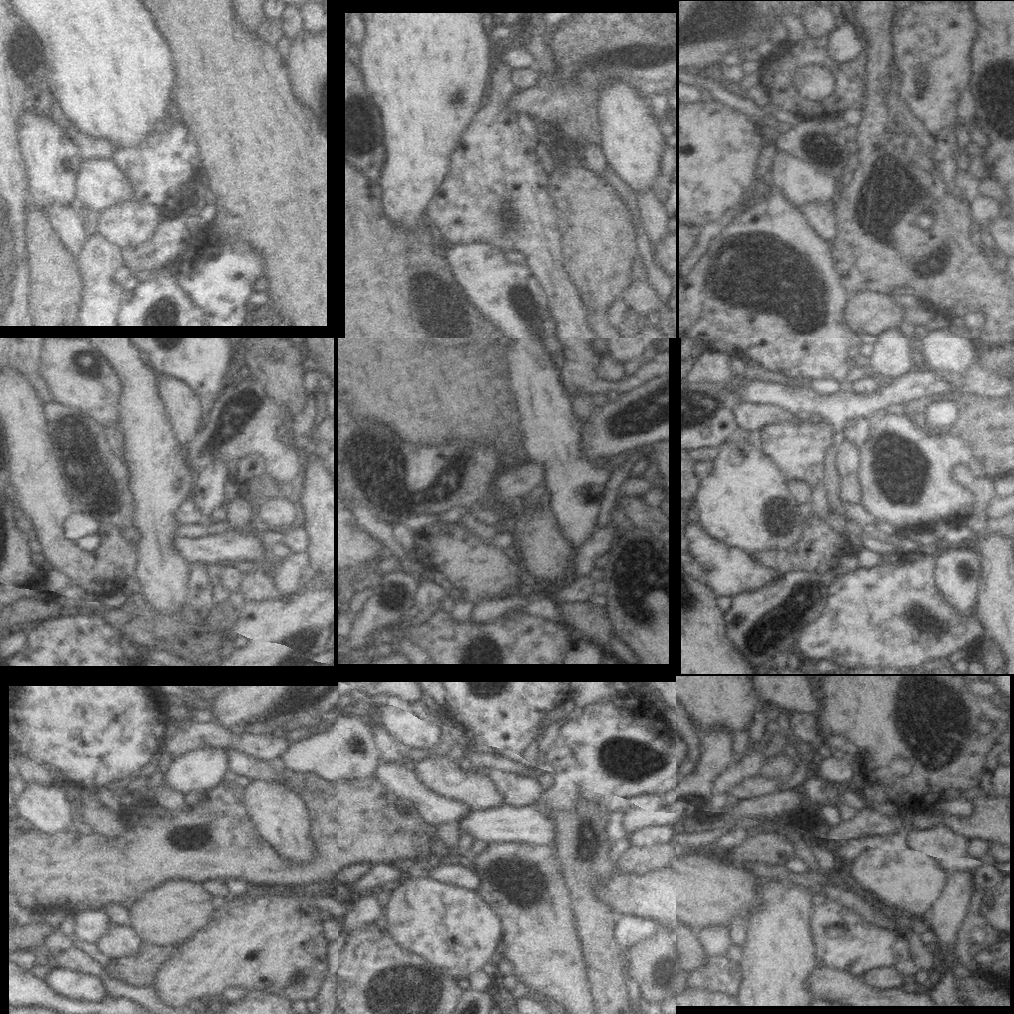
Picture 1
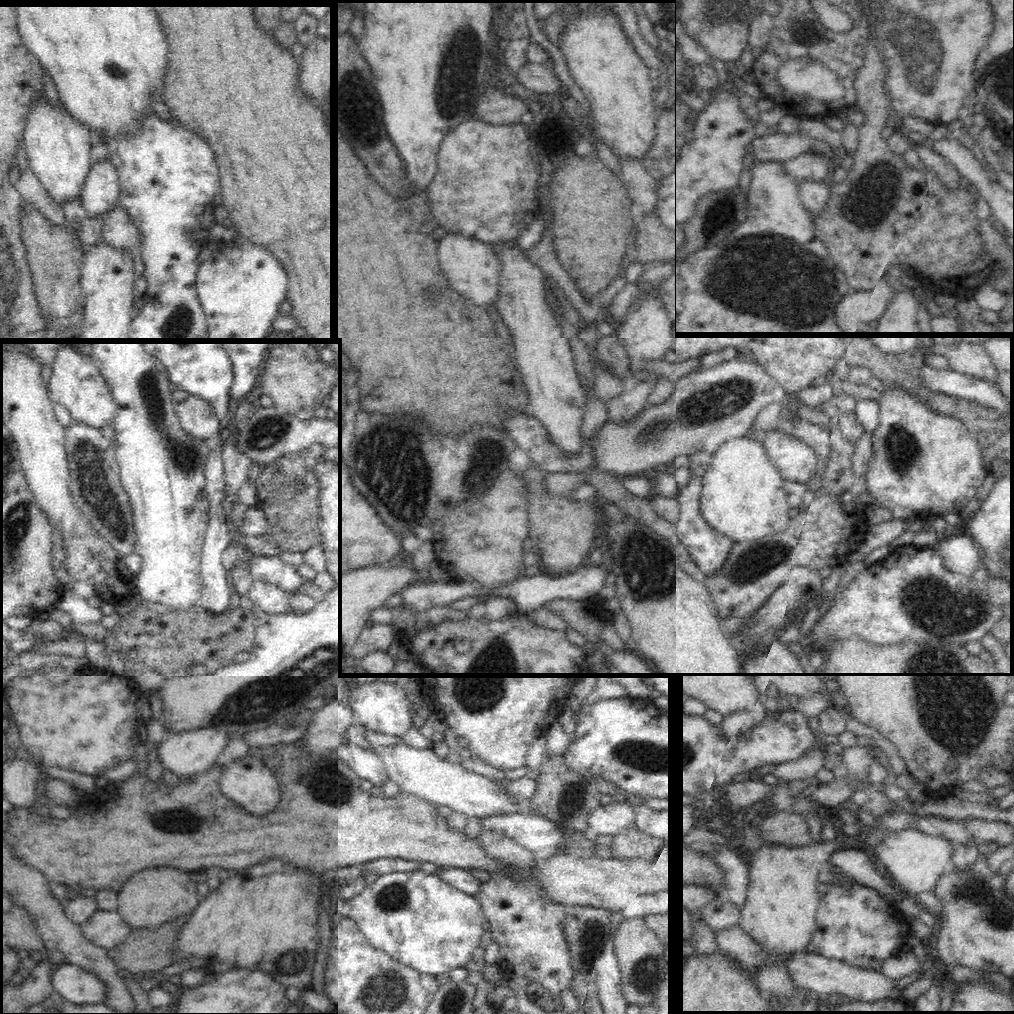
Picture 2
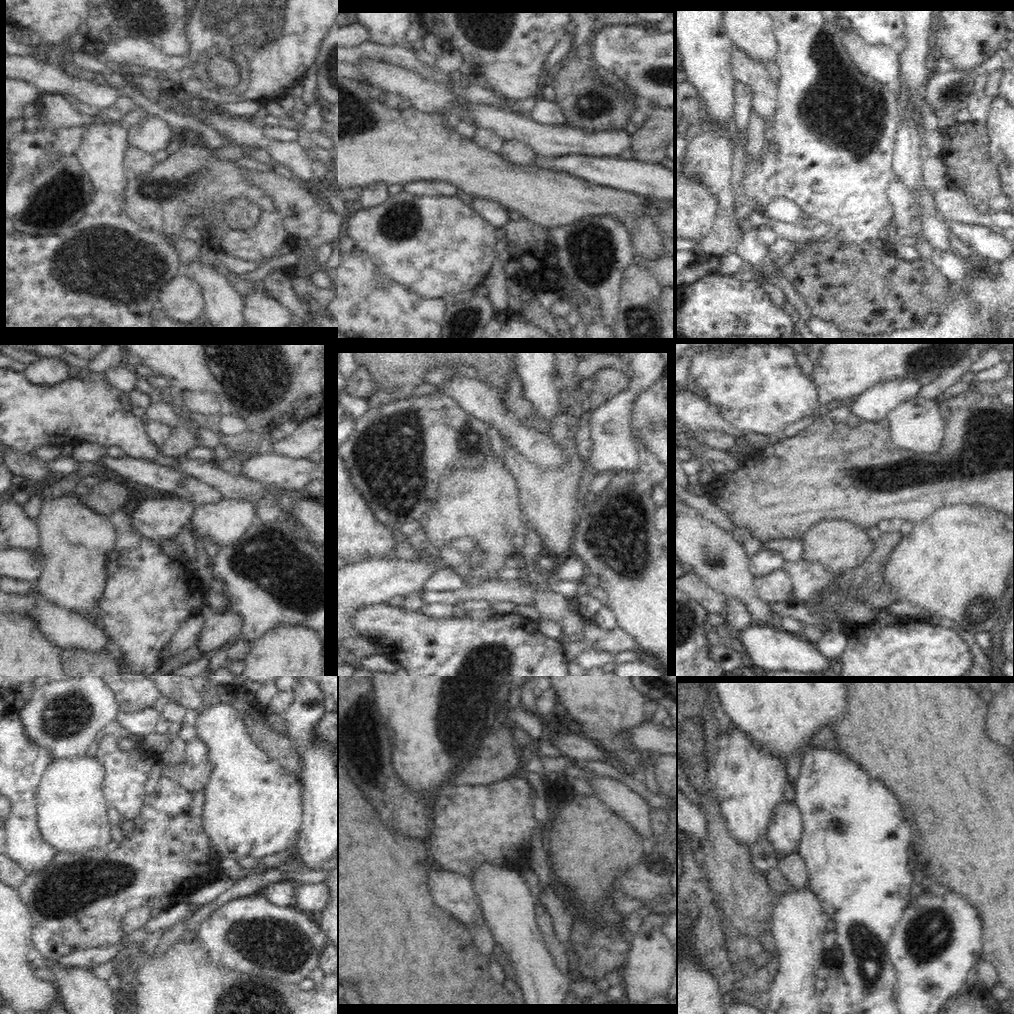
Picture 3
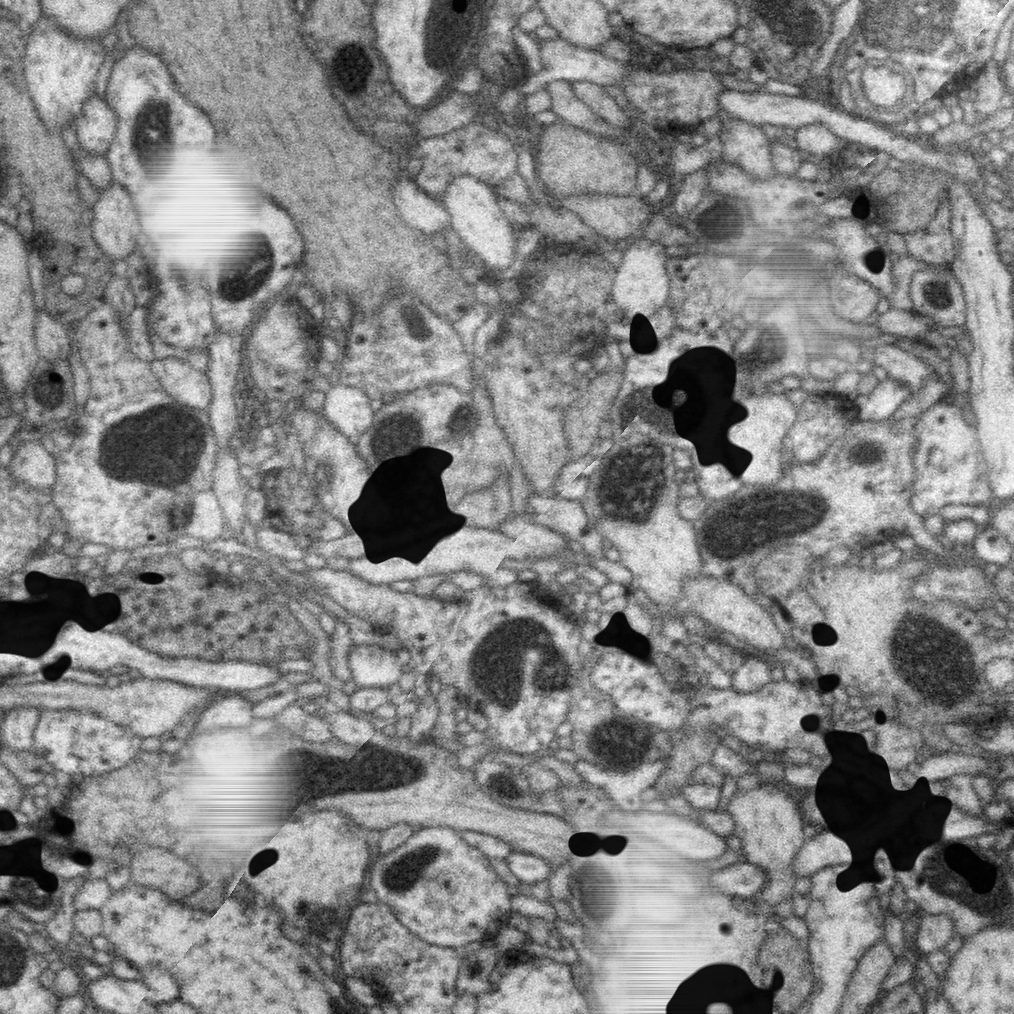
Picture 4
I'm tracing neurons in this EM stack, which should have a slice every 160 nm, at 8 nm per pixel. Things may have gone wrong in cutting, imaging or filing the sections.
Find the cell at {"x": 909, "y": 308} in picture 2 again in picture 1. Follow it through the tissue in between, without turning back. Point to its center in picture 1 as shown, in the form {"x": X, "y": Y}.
{"x": 891, "y": 358}

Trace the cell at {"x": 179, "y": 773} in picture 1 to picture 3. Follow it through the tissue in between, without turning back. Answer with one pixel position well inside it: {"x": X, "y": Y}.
{"x": 875, "y": 405}

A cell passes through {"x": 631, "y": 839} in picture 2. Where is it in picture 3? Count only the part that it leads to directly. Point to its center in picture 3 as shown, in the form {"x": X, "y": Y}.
{"x": 649, "y": 146}

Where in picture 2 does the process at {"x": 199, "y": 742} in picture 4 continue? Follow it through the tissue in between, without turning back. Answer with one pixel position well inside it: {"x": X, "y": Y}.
{"x": 248, "y": 780}

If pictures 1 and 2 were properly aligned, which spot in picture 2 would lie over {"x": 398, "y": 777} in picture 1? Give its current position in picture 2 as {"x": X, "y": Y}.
{"x": 376, "y": 777}

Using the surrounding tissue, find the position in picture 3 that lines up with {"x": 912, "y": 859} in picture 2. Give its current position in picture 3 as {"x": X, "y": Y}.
{"x": 211, "y": 538}

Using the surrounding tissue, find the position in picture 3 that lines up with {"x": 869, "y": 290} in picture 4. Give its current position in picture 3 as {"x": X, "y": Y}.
{"x": 191, "y": 288}

